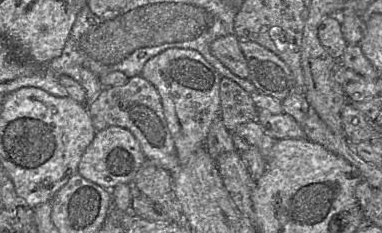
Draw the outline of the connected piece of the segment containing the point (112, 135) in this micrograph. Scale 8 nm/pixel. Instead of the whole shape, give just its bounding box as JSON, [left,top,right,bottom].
[77,126,145,190]

